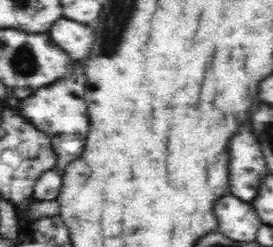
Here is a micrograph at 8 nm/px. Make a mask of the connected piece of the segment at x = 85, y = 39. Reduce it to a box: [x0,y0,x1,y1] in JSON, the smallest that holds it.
[50,17,94,60]

